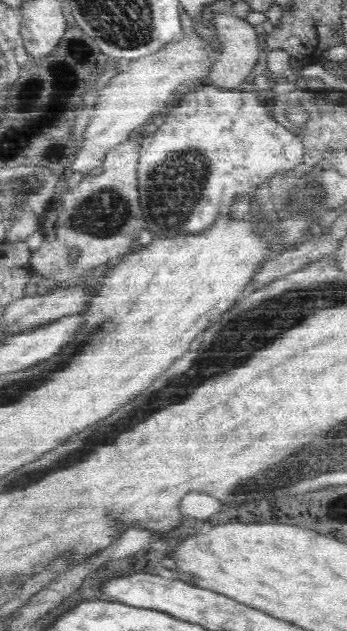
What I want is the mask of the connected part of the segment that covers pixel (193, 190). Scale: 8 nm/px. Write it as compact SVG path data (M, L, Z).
M205 83L199 88L187 90L186 97L182 95L180 103L164 117L162 125L142 141L140 145L140 155L138 155L138 191L140 191L140 207L144 213L144 219L148 221L145 227L152 231L154 237L173 236L182 232L195 232L206 227L204 223L210 223L210 219L214 219L214 215L218 215L218 211L226 211L236 200L238 193L252 193L259 184L264 181L264 177L274 175L280 169L294 168L296 164L301 162L303 156L301 139L290 131L284 124L276 121L274 115L270 113L270 105L264 100L264 95L259 92L239 91L235 88L221 88L214 84Z

